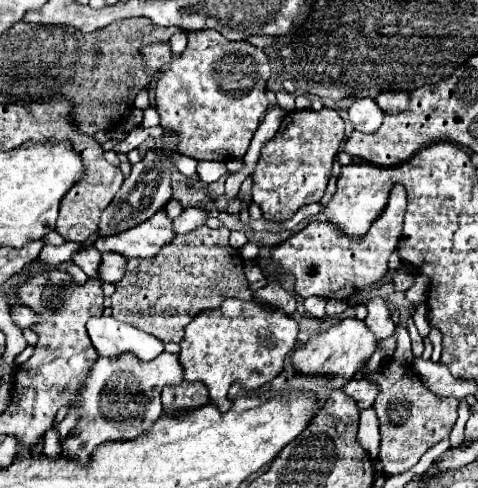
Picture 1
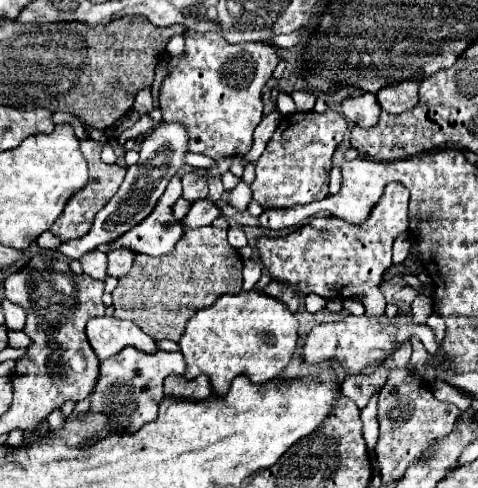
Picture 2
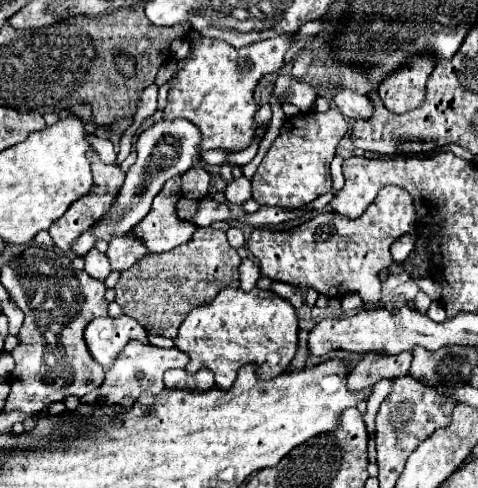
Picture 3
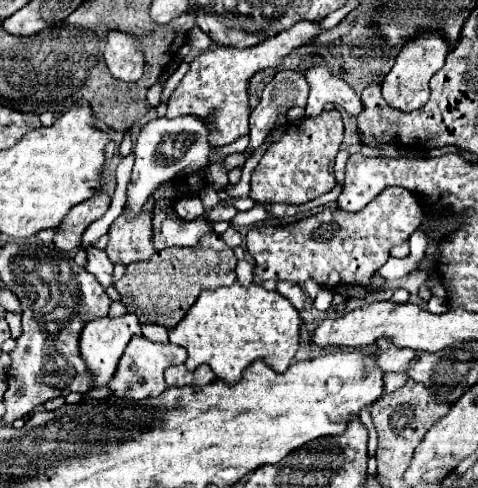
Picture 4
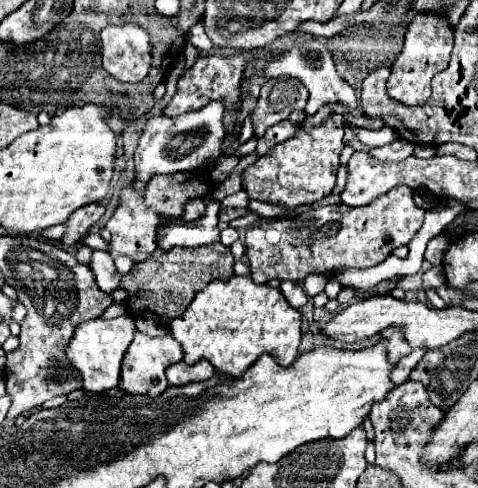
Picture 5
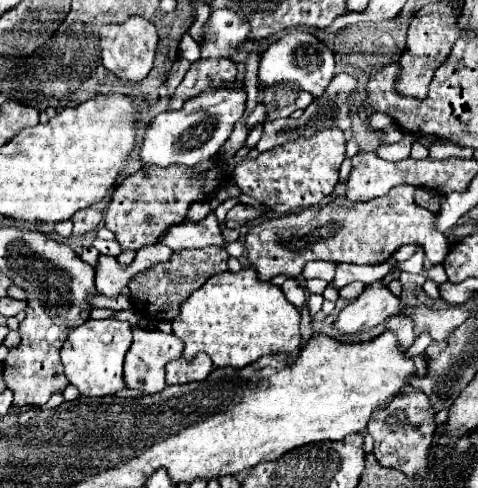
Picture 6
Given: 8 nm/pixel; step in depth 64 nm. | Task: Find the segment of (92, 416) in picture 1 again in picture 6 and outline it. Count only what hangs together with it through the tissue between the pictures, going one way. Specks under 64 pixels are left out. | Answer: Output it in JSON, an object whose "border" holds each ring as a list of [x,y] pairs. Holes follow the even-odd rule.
{"border":[[[134,328],[132,334],[134,334],[134,340],[132,340],[132,346],[126,352],[126,360],[124,360],[124,384],[126,384],[126,388],[134,388],[134,390],[140,390],[144,394],[162,392],[166,388],[164,366],[170,360],[176,360],[182,356],[182,342],[174,334],[164,334],[160,330]]]}

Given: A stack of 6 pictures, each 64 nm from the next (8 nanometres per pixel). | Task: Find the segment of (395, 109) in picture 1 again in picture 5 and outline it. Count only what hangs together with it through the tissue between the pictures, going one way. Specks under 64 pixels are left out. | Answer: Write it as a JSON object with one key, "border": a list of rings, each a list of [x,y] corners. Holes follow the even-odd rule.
{"border":[[[418,14],[408,26],[404,48],[392,66],[392,74],[386,84],[388,96],[404,106],[422,106],[430,98],[430,80],[434,78],[434,74],[438,74],[448,66],[452,40],[454,32],[442,16]]]}

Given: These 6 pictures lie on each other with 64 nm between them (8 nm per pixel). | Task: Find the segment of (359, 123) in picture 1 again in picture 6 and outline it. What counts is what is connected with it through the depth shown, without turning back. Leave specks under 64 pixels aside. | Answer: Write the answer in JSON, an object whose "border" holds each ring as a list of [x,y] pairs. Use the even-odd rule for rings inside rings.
{"border":[[[292,30],[288,36],[270,44],[270,48],[264,52],[258,68],[258,78],[264,86],[272,86],[278,82],[294,82],[302,90],[310,92],[314,100],[318,100],[334,78],[334,54],[314,34]]]}

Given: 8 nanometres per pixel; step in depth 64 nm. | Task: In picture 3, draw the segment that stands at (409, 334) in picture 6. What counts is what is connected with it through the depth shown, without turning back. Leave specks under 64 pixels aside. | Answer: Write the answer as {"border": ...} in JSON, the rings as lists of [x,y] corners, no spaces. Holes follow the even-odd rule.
{"border":[[[400,352],[398,356],[364,356],[348,376],[348,388],[352,392],[364,388],[364,386],[374,386],[382,378],[392,378],[392,376],[404,376],[408,374],[412,362],[412,352]]]}

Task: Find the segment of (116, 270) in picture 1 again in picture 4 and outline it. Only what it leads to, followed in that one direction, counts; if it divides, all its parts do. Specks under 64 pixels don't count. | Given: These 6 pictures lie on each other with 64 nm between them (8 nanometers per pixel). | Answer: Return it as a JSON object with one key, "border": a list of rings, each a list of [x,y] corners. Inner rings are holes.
{"border":[[[150,198],[138,218],[130,220],[130,216],[120,214],[112,222],[106,254],[114,264],[128,266],[152,256],[152,208],[154,200]]]}

